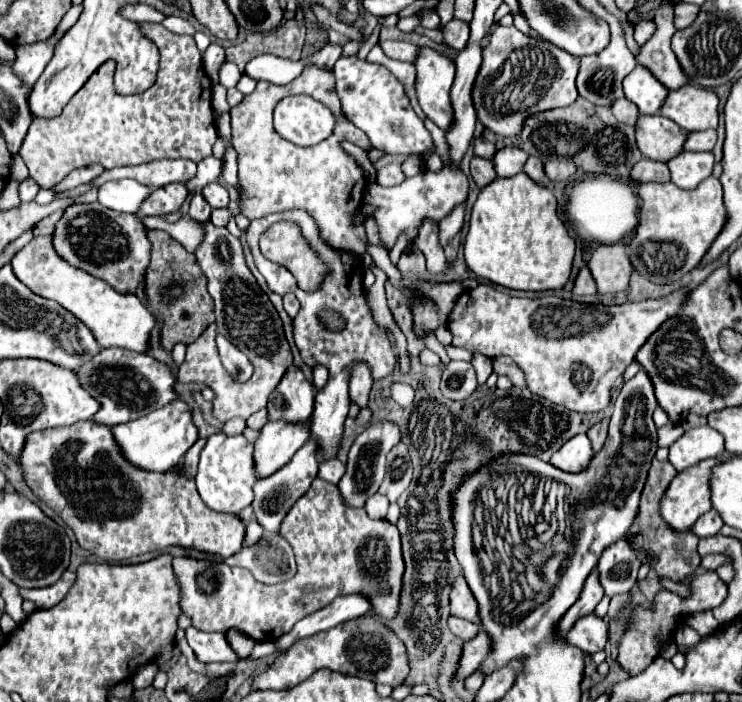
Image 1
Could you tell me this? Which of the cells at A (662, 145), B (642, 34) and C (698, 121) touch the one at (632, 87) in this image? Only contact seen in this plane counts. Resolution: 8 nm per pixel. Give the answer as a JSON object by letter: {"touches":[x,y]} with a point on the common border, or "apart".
{"A":{"touches":[648,114]},"B":"apart","C":{"touches":[663,102]}}

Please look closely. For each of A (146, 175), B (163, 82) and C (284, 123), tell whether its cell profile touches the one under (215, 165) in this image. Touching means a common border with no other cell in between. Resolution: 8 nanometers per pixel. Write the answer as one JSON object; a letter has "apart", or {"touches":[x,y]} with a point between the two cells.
{"A":{"touches":[193,175]},"B":{"touches":[204,158]},"C":"apart"}

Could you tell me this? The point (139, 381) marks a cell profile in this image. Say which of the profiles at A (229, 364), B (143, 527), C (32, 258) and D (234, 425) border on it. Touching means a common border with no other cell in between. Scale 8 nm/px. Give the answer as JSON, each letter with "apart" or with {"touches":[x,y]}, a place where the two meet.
{"A":"apart","B":{"touches":[100,424]},"C":{"touches":[124,348]},"D":"apart"}

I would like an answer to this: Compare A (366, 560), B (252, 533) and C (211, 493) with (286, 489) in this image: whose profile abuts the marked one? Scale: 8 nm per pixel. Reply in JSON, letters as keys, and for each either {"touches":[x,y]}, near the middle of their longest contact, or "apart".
{"A":{"touches":[293,503]},"B":{"touches":[261,526]},"C":{"touches":[252,492]}}

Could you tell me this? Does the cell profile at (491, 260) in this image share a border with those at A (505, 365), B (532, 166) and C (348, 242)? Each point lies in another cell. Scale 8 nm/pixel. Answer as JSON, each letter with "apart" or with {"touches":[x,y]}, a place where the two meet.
{"A":"apart","B":{"touches":[532,178]},"C":"apart"}

